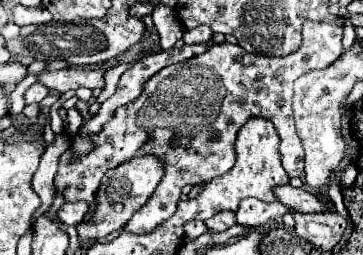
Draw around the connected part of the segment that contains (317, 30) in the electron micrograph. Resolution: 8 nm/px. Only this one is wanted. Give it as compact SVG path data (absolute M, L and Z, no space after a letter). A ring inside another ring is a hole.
M305 21L303 23L303 45L295 53L285 55L285 57L255 55L255 53L247 53L239 45L221 43L221 45L211 45L211 49L207 49L203 55L163 67L143 85L143 91L139 99L135 99L135 103L127 103L127 107L119 107L119 111L115 111L115 115L105 123L103 131L99 131L99 135L91 135L95 149L89 155L75 159L73 157L75 153L71 147L61 155L59 171L54 178L56 190L63 195L67 203L85 201L93 205L97 203L97 189L99 189L103 173L107 173L109 169L133 157L155 155L163 163L165 175L149 201L133 214L124 227L125 230L139 233L139 235L149 233L175 213L181 189L187 183L205 183L207 179L225 175L235 165L235 139L243 123L247 123L247 119L251 117L263 117L275 125L281 137L279 153L281 153L283 169L287 171L289 177L303 177L303 147L297 137L295 123L293 123L293 111L291 111L293 83L297 77L305 75L307 71L329 67L343 53L341 37L343 37L343 23L339 21ZM213 129L219 131L221 135L219 141L215 143L211 143Z

